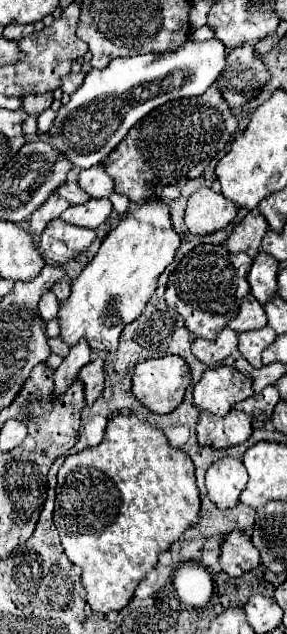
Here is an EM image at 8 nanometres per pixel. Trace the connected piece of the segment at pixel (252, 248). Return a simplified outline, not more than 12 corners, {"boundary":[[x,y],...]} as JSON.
{"boundary":[[251,210],[235,226],[225,246],[251,258],[269,224],[259,210]]}

